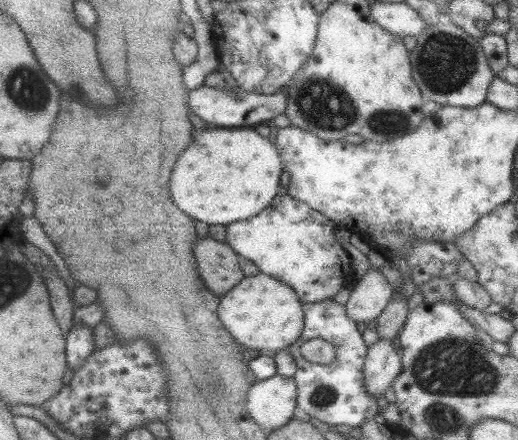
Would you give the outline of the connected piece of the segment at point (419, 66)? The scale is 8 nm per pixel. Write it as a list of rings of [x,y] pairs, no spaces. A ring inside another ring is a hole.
[[[444,19],[437,23],[425,26],[417,36],[415,47],[408,52],[411,66],[411,75],[419,88],[423,99],[435,101],[440,106],[474,108],[486,102],[486,93],[491,81],[496,76],[482,52],[480,40],[467,35],[460,27]]]

